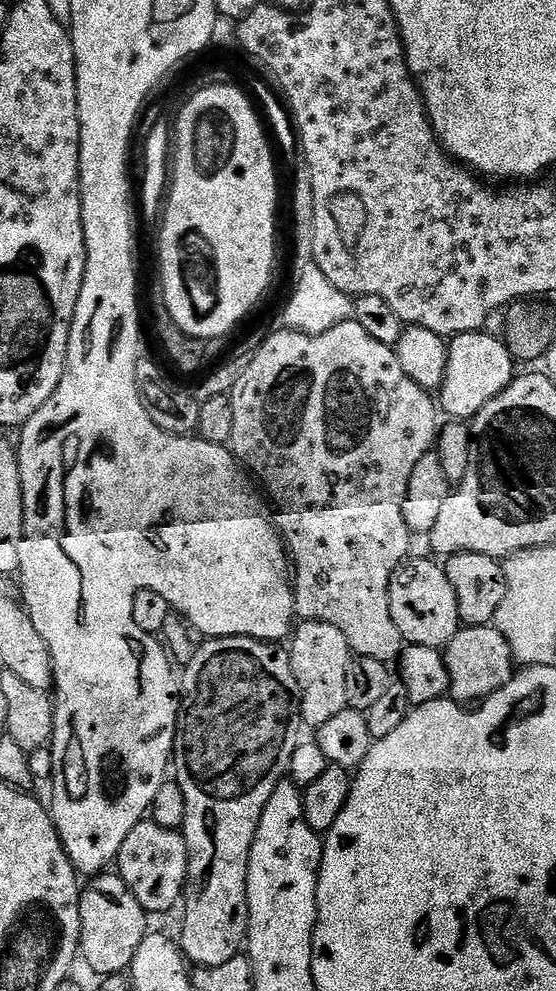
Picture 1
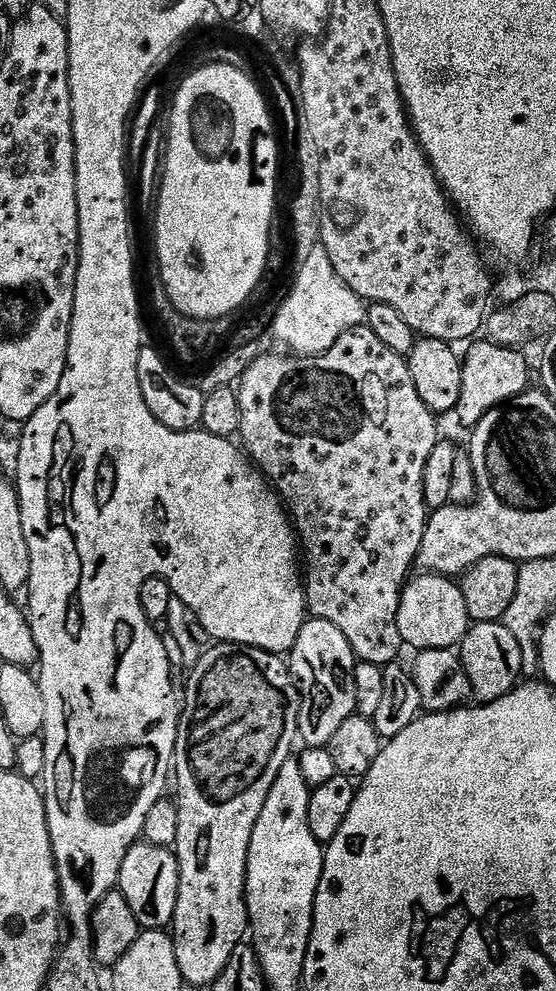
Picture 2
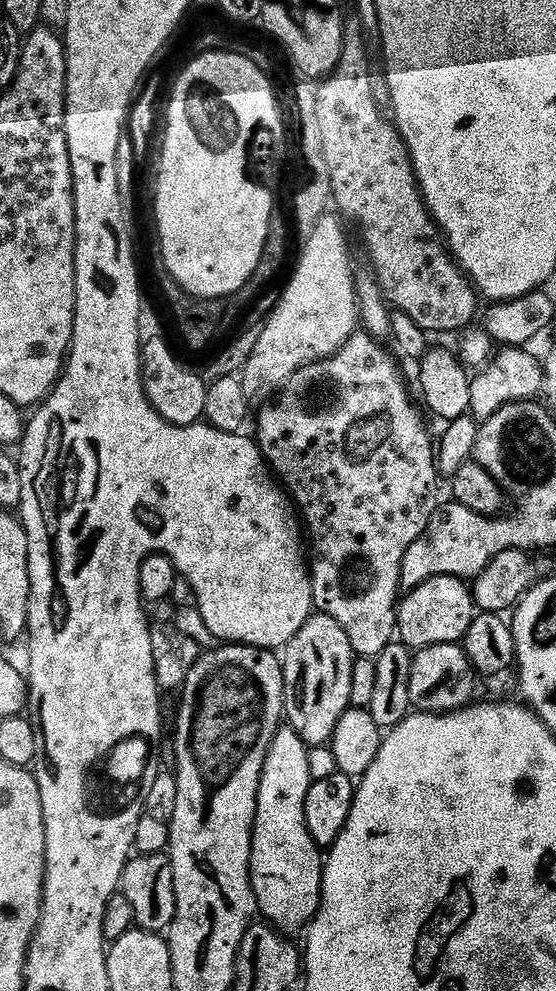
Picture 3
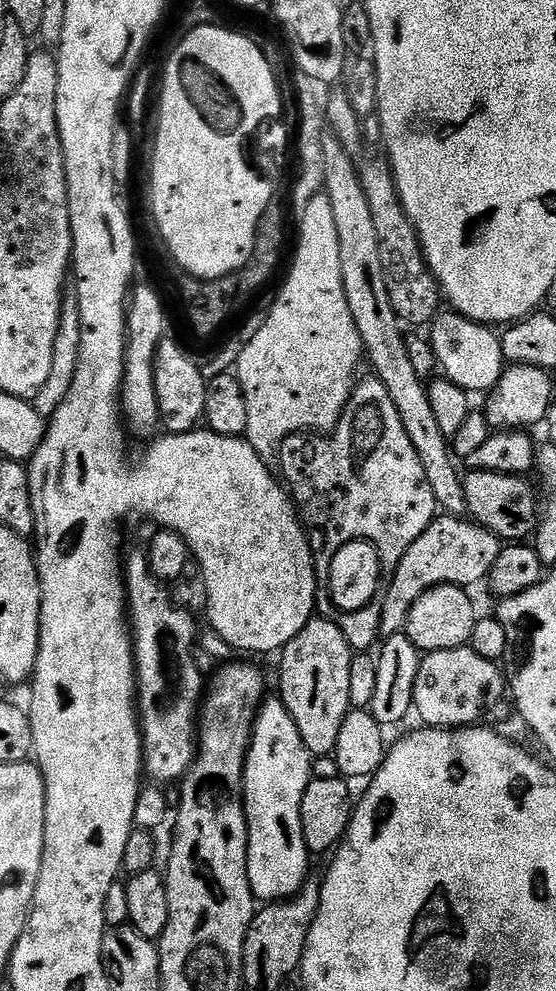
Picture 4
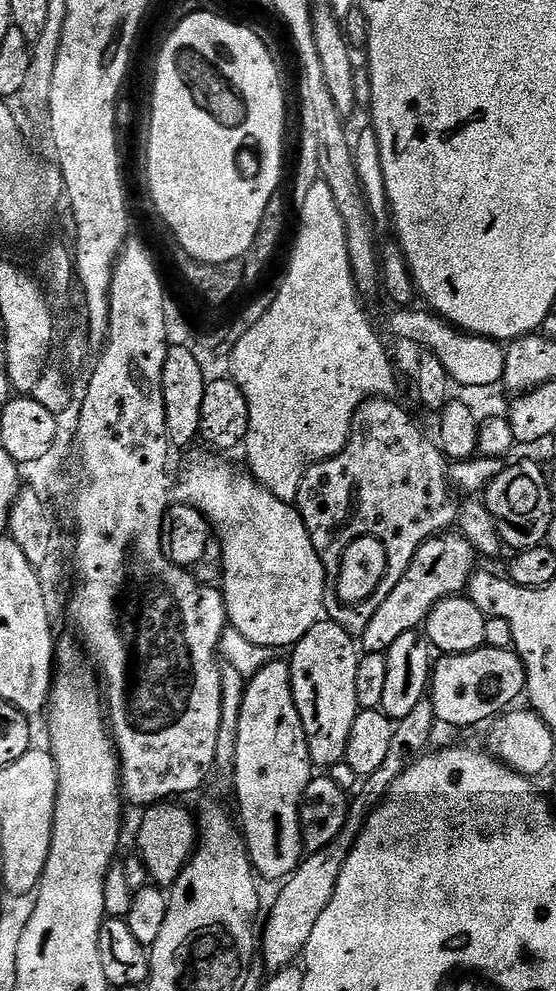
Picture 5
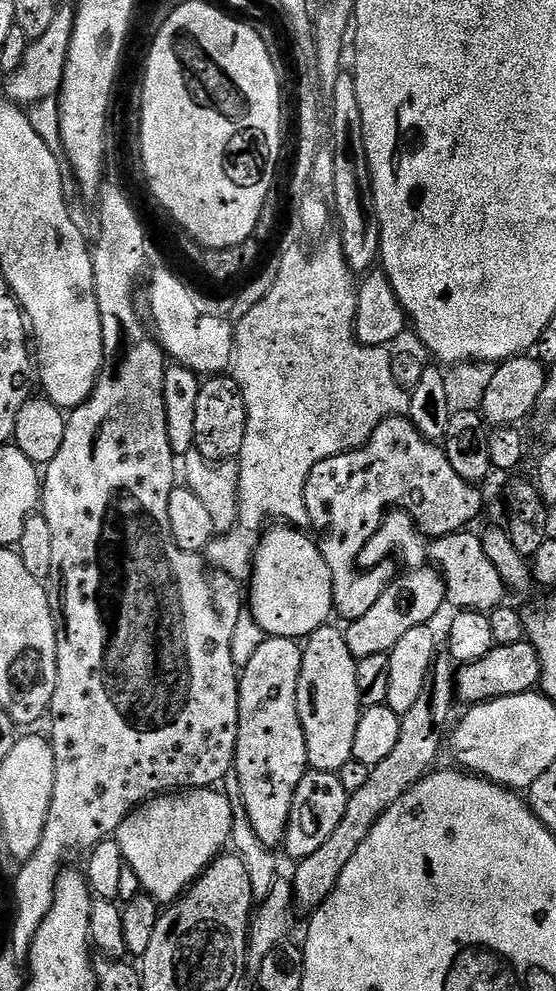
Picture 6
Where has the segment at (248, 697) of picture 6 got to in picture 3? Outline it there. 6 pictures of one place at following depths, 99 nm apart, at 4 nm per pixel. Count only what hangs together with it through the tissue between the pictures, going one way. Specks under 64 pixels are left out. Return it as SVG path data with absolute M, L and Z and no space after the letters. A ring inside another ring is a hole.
M291 726L281 727L276 733L258 786L256 821L252 827L252 893L256 895L256 907L259 915L271 927L288 938L295 937L295 932L303 933L312 923L316 911L320 909L320 891L324 881L325 857L317 848L314 838L310 838L310 830L306 826L306 794L313 781L308 749L309 745L301 740Z

